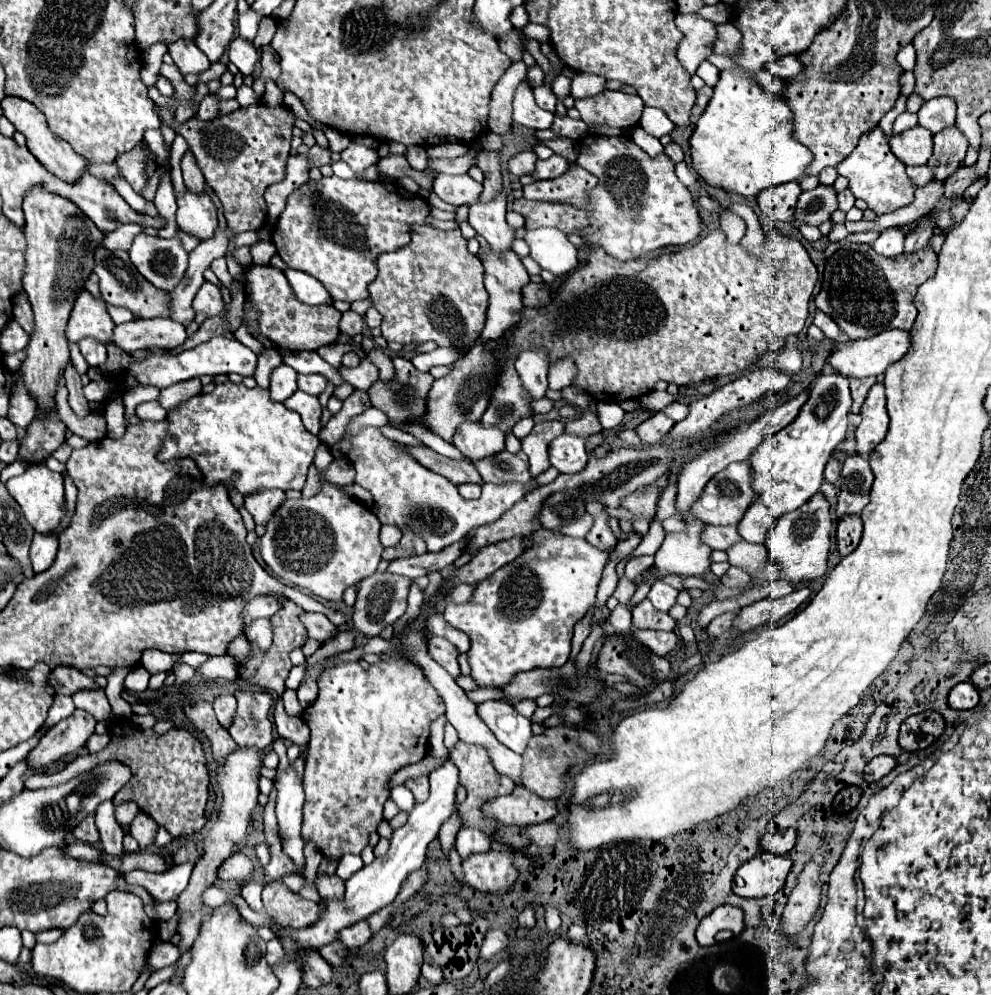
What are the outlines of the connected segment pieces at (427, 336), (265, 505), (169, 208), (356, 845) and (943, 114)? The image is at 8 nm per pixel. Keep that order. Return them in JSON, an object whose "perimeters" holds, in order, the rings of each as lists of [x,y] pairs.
{"perimeters":[[[[412,225],[410,243],[378,257],[378,277],[370,283],[370,301],[382,313],[382,337],[396,343],[426,343],[434,341],[438,347],[452,347],[466,353],[480,337],[486,319],[488,293],[484,289],[482,261],[466,249],[466,239],[460,229],[438,231],[426,225]]],[[[264,489],[260,493],[244,497],[244,505],[248,513],[254,517],[256,525],[266,525],[272,517],[272,511],[276,511],[284,501],[286,495],[280,489]]],[[[166,173],[162,177],[160,187],[156,191],[154,205],[156,205],[158,213],[164,213],[164,217],[166,217],[166,227],[160,231],[160,237],[174,237],[176,231],[178,231],[178,225],[176,225],[176,199],[174,199],[174,193],[172,193],[170,173]]],[[[382,653],[380,661],[370,665],[370,669],[362,669],[358,663],[344,663],[326,671],[320,679],[318,699],[302,713],[302,719],[310,727],[304,771],[304,841],[316,843],[322,855],[330,859],[340,859],[346,853],[362,853],[362,861],[366,865],[372,863],[374,853],[368,845],[368,837],[378,829],[378,823],[384,819],[382,807],[390,797],[390,779],[398,769],[418,763],[428,755],[430,723],[442,713],[444,701],[440,701],[440,695],[432,689],[432,685],[428,685],[428,677],[424,677],[424,673],[420,673],[420,669],[416,669],[416,665],[408,661],[408,657],[404,657],[404,661],[396,661],[396,657],[388,657],[388,653]]],[[[934,97],[922,105],[918,111],[920,125],[938,133],[940,129],[954,125],[956,119],[956,103],[950,97]]]]}

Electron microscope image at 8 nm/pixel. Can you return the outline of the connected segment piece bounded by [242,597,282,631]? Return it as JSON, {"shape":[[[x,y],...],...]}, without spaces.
{"shape":[[[254,597],[252,601],[248,601],[248,605],[244,605],[242,609],[242,617],[244,617],[244,631],[248,631],[248,625],[254,619],[262,619],[262,617],[272,617],[278,609],[280,609],[280,601],[274,597]]]}

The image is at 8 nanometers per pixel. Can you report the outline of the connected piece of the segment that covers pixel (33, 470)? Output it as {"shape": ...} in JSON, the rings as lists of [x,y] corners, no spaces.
{"shape":[[[34,465],[28,467],[22,475],[12,477],[6,483],[8,493],[18,501],[18,505],[24,511],[24,517],[34,527],[36,533],[54,533],[66,515],[66,499],[64,499],[64,483],[62,475],[50,471],[46,465]]]}

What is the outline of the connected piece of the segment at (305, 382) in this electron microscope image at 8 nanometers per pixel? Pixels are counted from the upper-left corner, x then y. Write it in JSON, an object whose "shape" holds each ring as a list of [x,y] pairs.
{"shape":[[[314,373],[314,375],[300,375],[298,377],[298,389],[306,391],[310,395],[320,395],[324,391],[324,387],[326,387],[326,379],[320,377],[318,373]]]}

